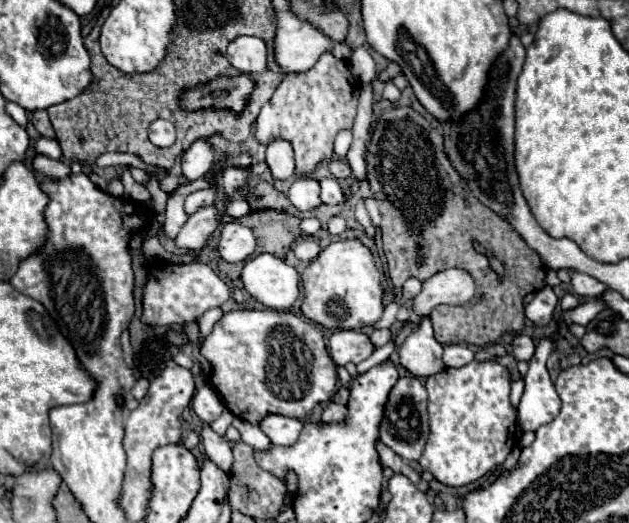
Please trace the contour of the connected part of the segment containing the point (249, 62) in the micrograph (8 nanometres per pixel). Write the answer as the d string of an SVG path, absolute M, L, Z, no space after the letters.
M239 37L239 39L231 41L227 59L237 71L241 71L249 77L257 77L257 75L269 71L267 45L259 37Z

